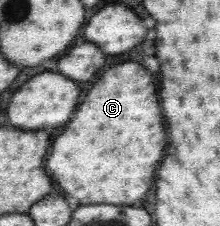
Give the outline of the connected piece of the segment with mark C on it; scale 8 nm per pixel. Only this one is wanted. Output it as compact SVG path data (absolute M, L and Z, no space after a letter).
M125 62L101 74L101 78L91 86L85 100L77 106L73 120L69 120L63 134L53 140L45 166L51 178L63 186L61 190L79 204L115 204L139 208L155 182L155 170L163 158L165 146L167 138L163 132L161 108L153 78L137 62Z

